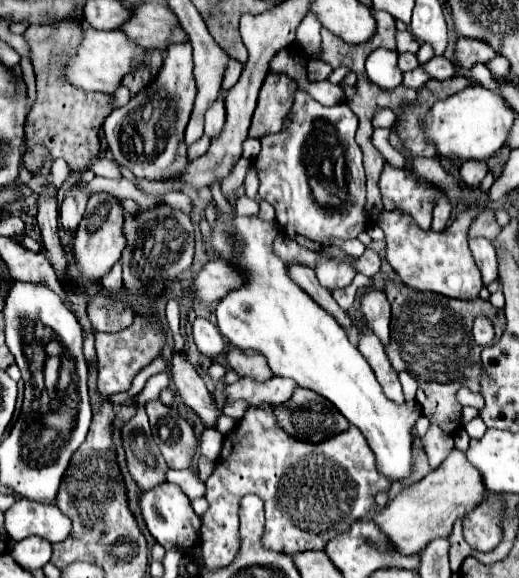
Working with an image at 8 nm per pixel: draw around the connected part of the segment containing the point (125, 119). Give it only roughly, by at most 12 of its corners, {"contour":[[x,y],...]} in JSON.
{"contour":[[191,42],[103,124],[117,164],[167,180],[187,164]]}

